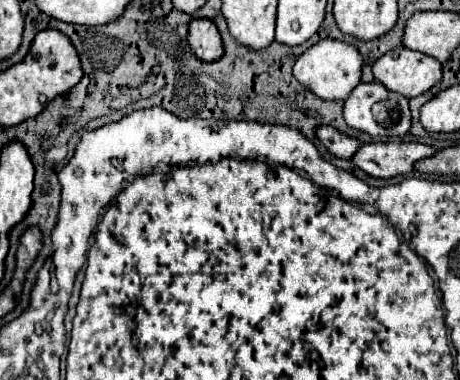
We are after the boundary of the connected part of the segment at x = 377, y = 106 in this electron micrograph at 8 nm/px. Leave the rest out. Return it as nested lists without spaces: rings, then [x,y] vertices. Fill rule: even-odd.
[[[369,82],[369,84],[359,84],[349,98],[345,100],[343,106],[343,118],[345,122],[361,132],[367,132],[369,136],[403,136],[411,128],[411,112],[409,112],[409,100],[401,94],[389,92],[383,84],[379,82]]]

